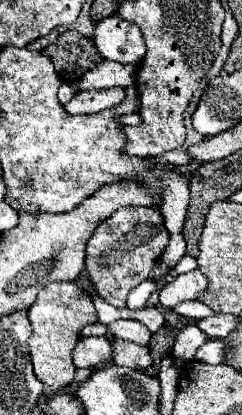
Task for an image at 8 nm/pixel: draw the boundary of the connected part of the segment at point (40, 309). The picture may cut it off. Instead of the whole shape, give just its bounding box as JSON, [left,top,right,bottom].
[28,282,98,388]

